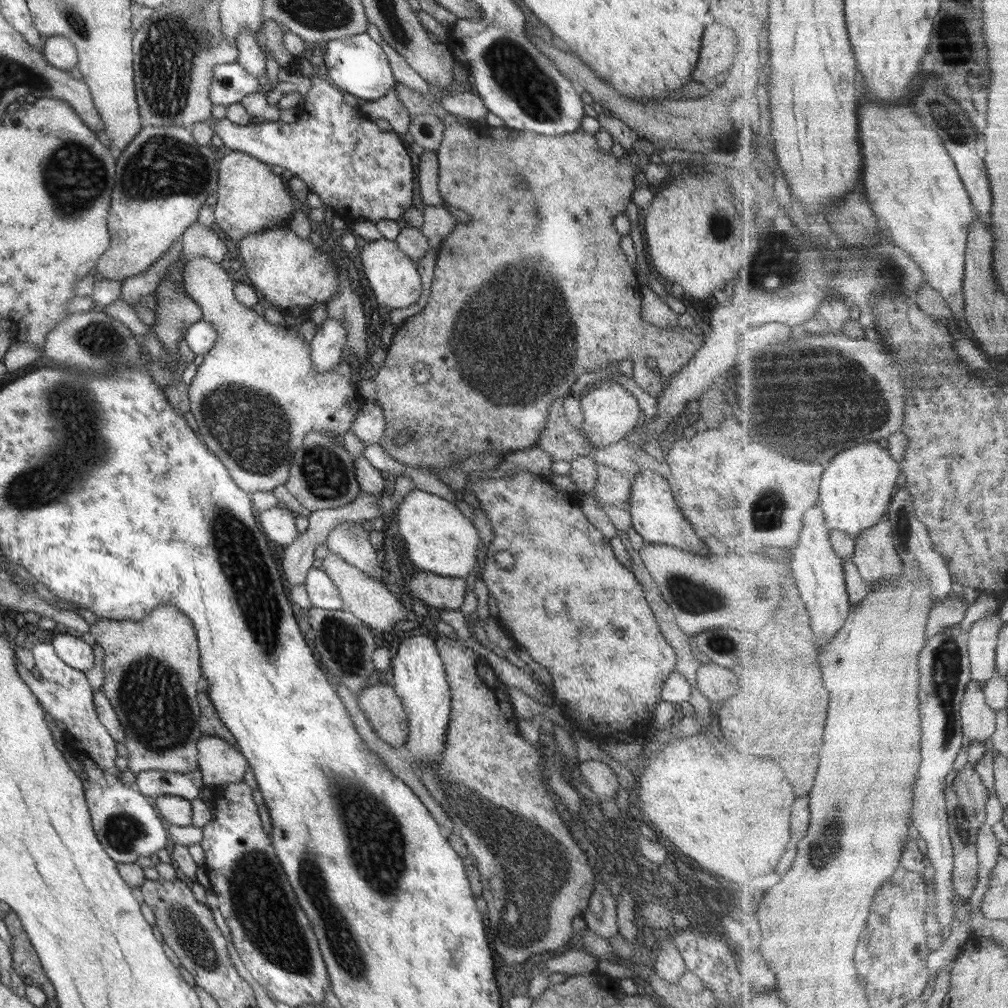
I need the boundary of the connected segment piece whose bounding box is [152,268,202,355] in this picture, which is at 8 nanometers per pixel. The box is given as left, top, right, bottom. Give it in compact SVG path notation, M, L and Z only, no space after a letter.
M177 268L175 273L169 270L167 276L161 276L155 290L155 324L152 331L167 355L178 354L177 344L182 339L179 330L202 319L200 306L177 290L176 281L180 281Z

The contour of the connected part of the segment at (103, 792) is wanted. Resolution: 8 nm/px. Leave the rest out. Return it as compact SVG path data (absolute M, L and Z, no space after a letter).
M50 642L37 643L30 649L41 679L31 680L29 674L23 674L21 678L27 682L29 690L46 713L65 725L64 733L87 778L81 780L92 830L107 856L115 862L129 864L139 856L148 857L164 848L167 844L167 832L161 825L161 818L157 815L152 800L139 794L133 786L129 788L129 785L123 785L119 779L120 773L114 760L117 757L115 742L95 715L93 690L84 673L67 666L55 654Z

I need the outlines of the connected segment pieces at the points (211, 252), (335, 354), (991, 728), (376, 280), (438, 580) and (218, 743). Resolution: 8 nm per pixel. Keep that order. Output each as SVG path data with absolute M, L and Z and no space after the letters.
M197 222L191 224L191 227L187 227L180 235L178 244L181 246L181 253L178 264L197 257L207 258L212 264L219 264L226 257L226 246L222 241L211 228L204 228Z
M329 317L323 320L320 325L321 327L316 329L313 338L309 341L309 360L311 360L311 366L316 371L322 373L324 370L331 368L331 366L339 364L339 361L345 358L341 350L345 347L346 332L344 331L344 326L339 321Z
M972 680L967 685L961 714L964 736L971 743L981 744L995 735L997 712L987 706L985 691L980 682Z
M380 238L380 240L368 242L361 248L359 258L361 258L365 278L379 306L389 308L391 311L401 311L417 302L421 286L416 264L399 250L394 241Z
M421 570L411 577L408 588L430 610L457 610L468 598L462 578L447 578Z
M201 736L196 743L196 749L197 769L205 791L243 779L248 764L232 744L213 736Z

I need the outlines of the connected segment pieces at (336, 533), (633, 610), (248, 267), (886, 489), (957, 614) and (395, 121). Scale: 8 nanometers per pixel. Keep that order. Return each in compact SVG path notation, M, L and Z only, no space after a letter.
M343 521L328 532L324 544L347 564L380 580L380 565L375 560L375 551L368 541L368 532L360 524Z
M458 463L438 468L435 475L453 492L471 492L479 507L485 510L495 530L487 558L501 550L515 558L515 566L511 566L511 570L483 566L483 583L489 591L493 613L499 623L507 626L511 638L517 640L517 644L521 644L523 650L549 672L555 704L565 706L567 714L571 714L571 719L581 730L597 735L627 732L635 726L641 728L645 724L643 720L649 718L655 704L661 701L660 690L667 675L674 670L676 656L663 638L634 574L615 560L611 541L587 521L580 506L574 504L575 513L569 513L569 506L573 505L569 493L558 491L541 476L527 470L508 471L505 476L465 484L467 472L455 469Z
M287 227L257 231L237 244L248 284L277 309L286 312L298 306L308 310L312 304L326 302L339 288L339 274L327 254L317 250L308 240L301 240Z
M878 441L864 442L849 450L844 450L831 462L823 474L821 494L826 523L831 529L844 530L854 539L865 529L878 525L890 509L895 492L899 489L901 464L895 462L885 443Z
M951 594L945 601L934 603L931 609L926 630L926 644L929 643L939 631L958 625L963 622L967 612L967 605L963 603L963 597Z
M394 86L387 91L385 96L372 101L360 100L358 106L360 112L367 114L372 120L377 118L387 120L391 125L391 131L394 133L402 136L408 132L408 124L411 118L399 102Z

